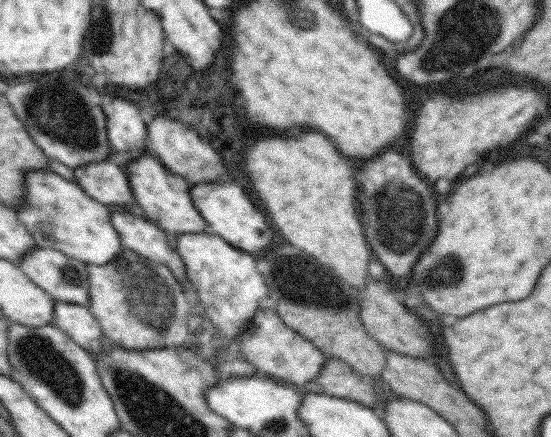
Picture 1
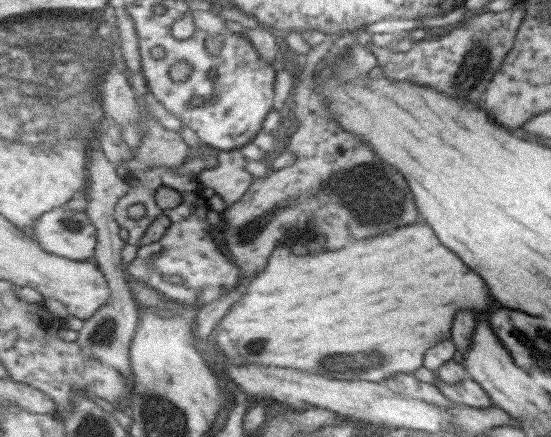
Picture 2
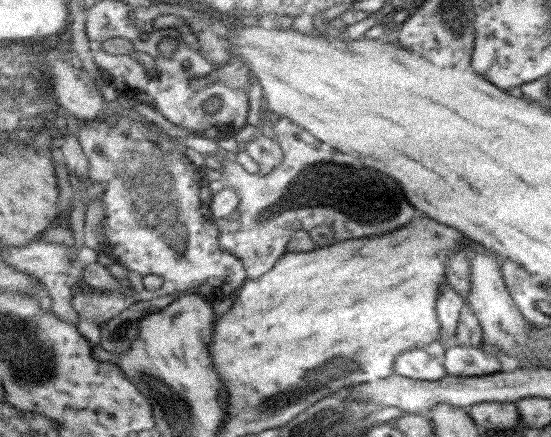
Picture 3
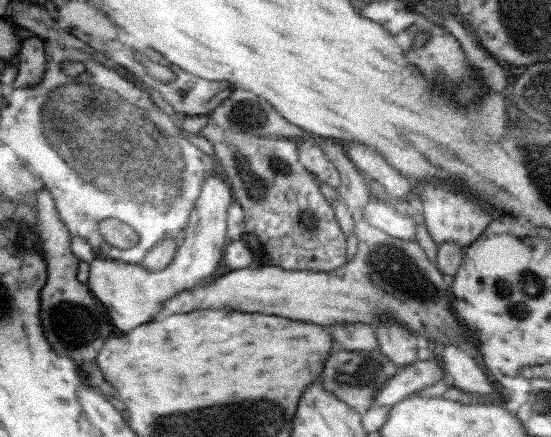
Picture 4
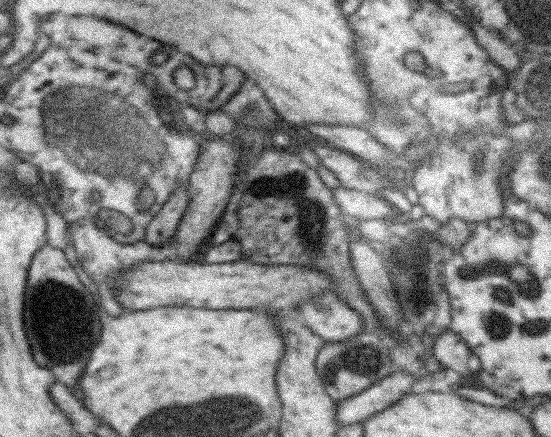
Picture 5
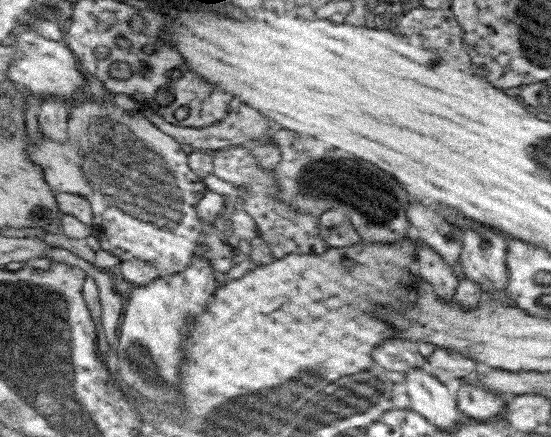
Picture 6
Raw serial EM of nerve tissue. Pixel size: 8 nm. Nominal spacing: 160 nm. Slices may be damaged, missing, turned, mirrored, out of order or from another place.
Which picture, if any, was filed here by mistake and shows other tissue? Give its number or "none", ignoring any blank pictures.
1

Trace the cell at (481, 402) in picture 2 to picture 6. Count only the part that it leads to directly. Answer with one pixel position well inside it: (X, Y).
(446, 365)

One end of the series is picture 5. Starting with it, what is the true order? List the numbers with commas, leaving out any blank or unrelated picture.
5, 4, 6, 3, 2

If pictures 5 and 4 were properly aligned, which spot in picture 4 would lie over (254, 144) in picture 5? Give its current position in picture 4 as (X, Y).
(248, 140)

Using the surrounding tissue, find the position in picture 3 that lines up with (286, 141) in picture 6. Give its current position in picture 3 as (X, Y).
(289, 141)

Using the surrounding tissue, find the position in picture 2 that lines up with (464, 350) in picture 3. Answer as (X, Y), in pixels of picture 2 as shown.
(448, 372)

